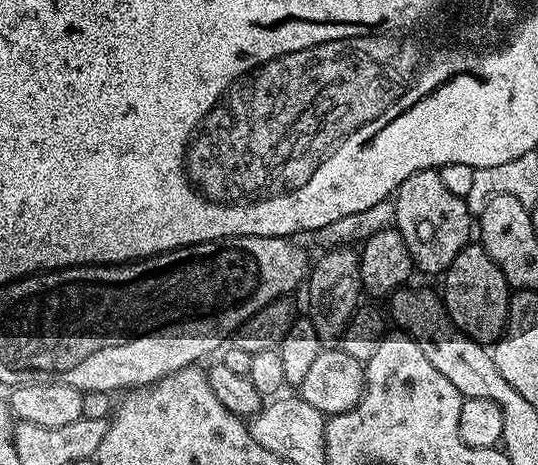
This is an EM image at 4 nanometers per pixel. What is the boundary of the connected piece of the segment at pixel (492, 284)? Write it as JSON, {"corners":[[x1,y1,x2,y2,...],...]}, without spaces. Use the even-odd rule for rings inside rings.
{"corners":[[481,243,467,244,460,254,456,254,456,262,444,273,446,292,444,303,446,312,458,329,479,342,494,342,503,335,510,315,510,283,500,274,500,266,488,258]]}

